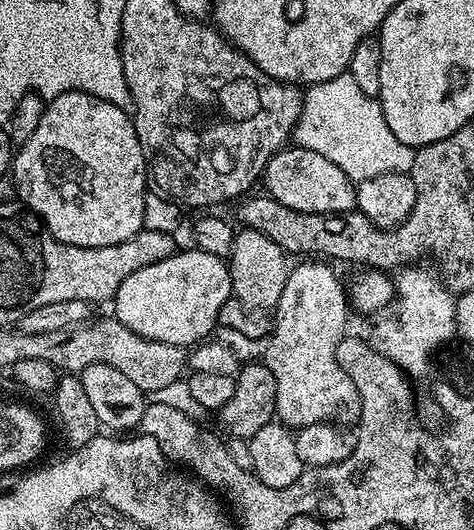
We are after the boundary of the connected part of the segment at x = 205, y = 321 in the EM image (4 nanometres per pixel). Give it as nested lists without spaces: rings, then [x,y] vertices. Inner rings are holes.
[[[176,251],[165,262],[153,262],[153,266],[137,270],[137,274],[129,274],[115,295],[114,319],[129,326],[133,334],[157,342],[194,346],[208,339],[215,331],[221,306],[232,299],[231,269],[222,256],[190,251]]]

